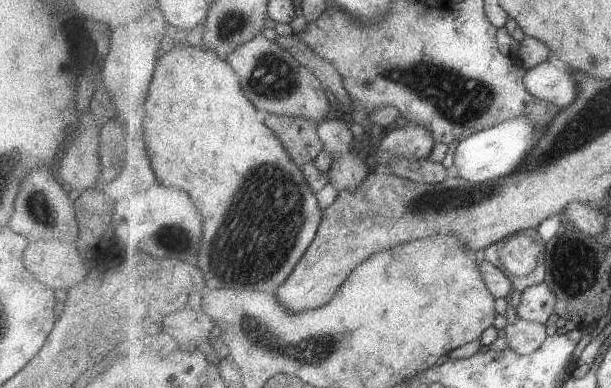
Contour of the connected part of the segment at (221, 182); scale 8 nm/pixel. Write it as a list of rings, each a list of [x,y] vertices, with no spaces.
[[[177,45],[169,53],[165,53],[157,65],[157,73],[150,83],[151,91],[148,91],[149,101],[147,101],[147,111],[145,108],[138,109],[138,120],[141,124],[140,133],[146,150],[150,155],[153,171],[157,173],[159,181],[165,185],[173,185],[181,190],[189,191],[193,201],[197,201],[197,207],[201,213],[205,213],[205,245],[201,245],[201,257],[199,257],[199,267],[203,269],[207,277],[208,289],[213,288],[235,288],[248,289],[251,291],[266,291],[276,294],[279,288],[290,279],[296,271],[297,264],[300,263],[309,249],[315,233],[320,228],[322,215],[315,192],[310,188],[309,182],[299,164],[296,164],[287,153],[281,140],[275,132],[266,124],[265,114],[256,108],[256,105],[246,96],[244,87],[241,85],[240,75],[237,70],[223,59],[216,51],[207,49],[203,45]]]

